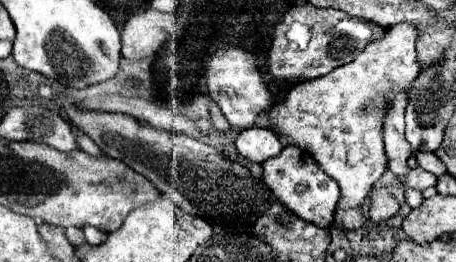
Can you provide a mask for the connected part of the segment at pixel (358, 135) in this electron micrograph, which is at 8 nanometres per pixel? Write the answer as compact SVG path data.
M402 22L386 28L384 36L380 40L372 40L366 44L366 48L346 66L340 66L332 70L330 74L314 80L306 80L296 84L286 100L274 108L270 108L270 120L276 124L276 130L290 138L290 144L312 152L314 160L322 166L326 174L330 174L342 190L342 200L336 210L336 220L344 230L360 228L362 226L362 214L358 210L362 198L368 194L372 184L382 176L386 170L386 152L382 144L382 112L386 110L386 92L390 88L410 88L412 80L416 80L420 72L420 64L416 58L416 40L418 40L418 28L414 24Z

